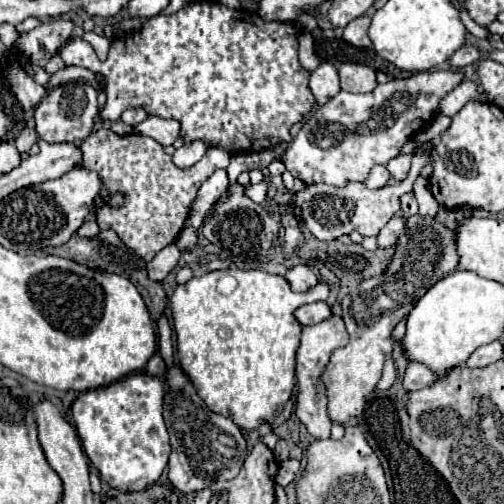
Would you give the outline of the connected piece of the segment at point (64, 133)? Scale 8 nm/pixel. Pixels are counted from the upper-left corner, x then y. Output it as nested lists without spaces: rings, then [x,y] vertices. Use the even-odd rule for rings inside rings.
[[[73,81],[65,83],[57,89],[53,89],[35,109],[35,125],[37,125],[37,135],[39,139],[47,143],[73,143],[73,141],[83,141],[89,137],[95,117],[99,113],[97,105],[97,91],[83,81]]]

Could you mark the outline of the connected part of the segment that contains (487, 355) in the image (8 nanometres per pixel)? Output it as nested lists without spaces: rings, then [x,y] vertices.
[[[493,341],[473,351],[467,359],[467,367],[487,367],[499,359],[503,359],[503,345],[499,341]]]

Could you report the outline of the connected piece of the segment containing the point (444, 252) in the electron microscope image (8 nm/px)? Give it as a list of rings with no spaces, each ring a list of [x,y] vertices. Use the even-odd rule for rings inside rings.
[[[413,215],[407,217],[407,231],[399,237],[397,253],[385,273],[377,279],[365,279],[353,293],[349,293],[341,307],[343,321],[349,331],[349,343],[343,349],[335,349],[321,383],[327,395],[327,413],[335,423],[347,423],[365,409],[367,395],[377,387],[383,369],[383,355],[391,353],[393,327],[403,319],[425,291],[437,283],[439,277],[455,271],[459,255],[455,251],[455,233],[433,217]]]

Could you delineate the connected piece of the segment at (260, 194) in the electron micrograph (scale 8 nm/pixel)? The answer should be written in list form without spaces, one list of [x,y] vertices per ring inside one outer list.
[[[261,181],[259,185],[247,185],[247,187],[245,187],[245,195],[251,197],[255,203],[263,203],[265,197],[267,197],[267,189],[267,181]]]

